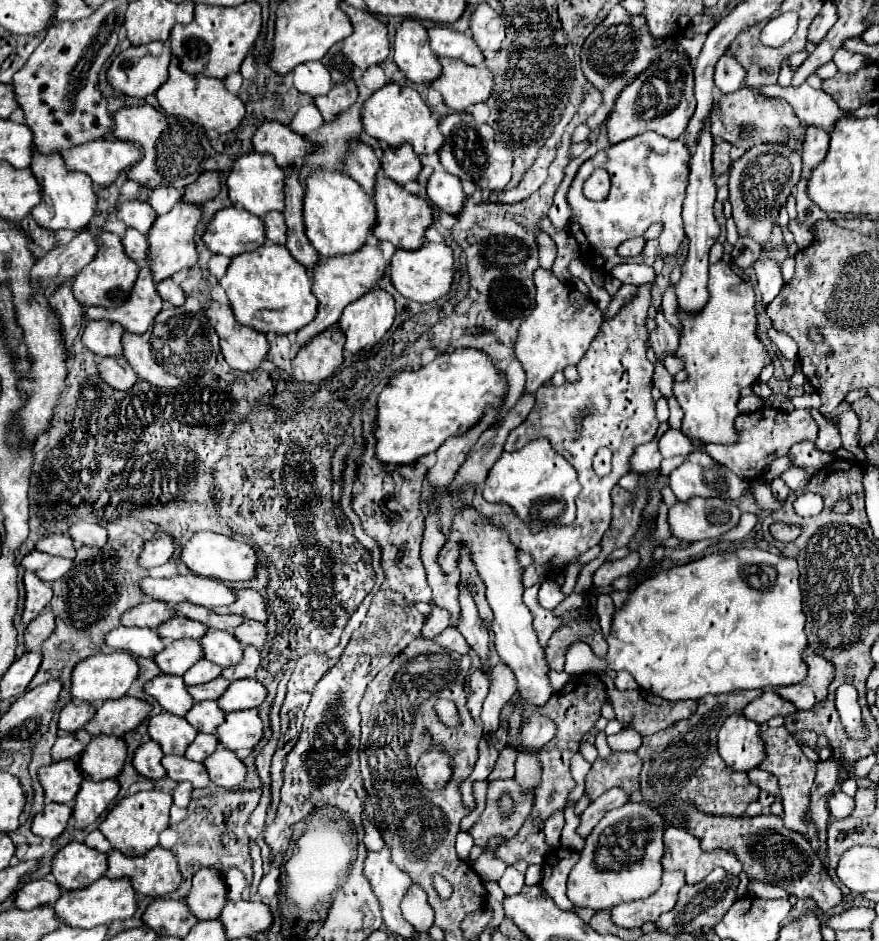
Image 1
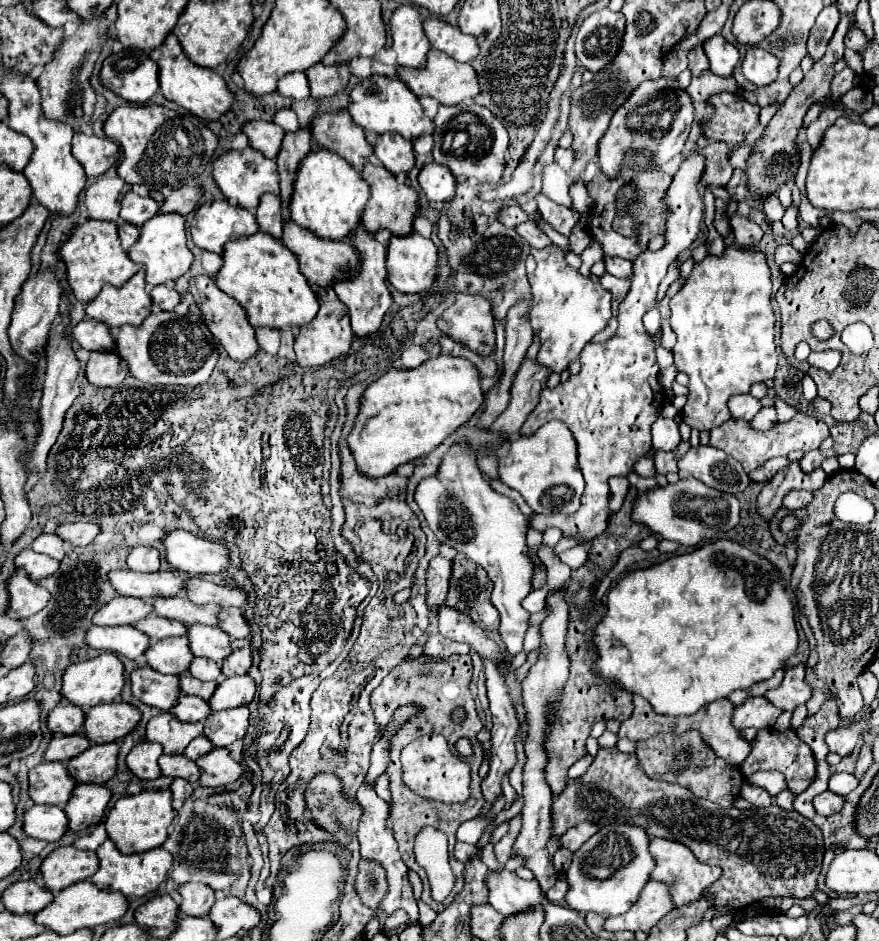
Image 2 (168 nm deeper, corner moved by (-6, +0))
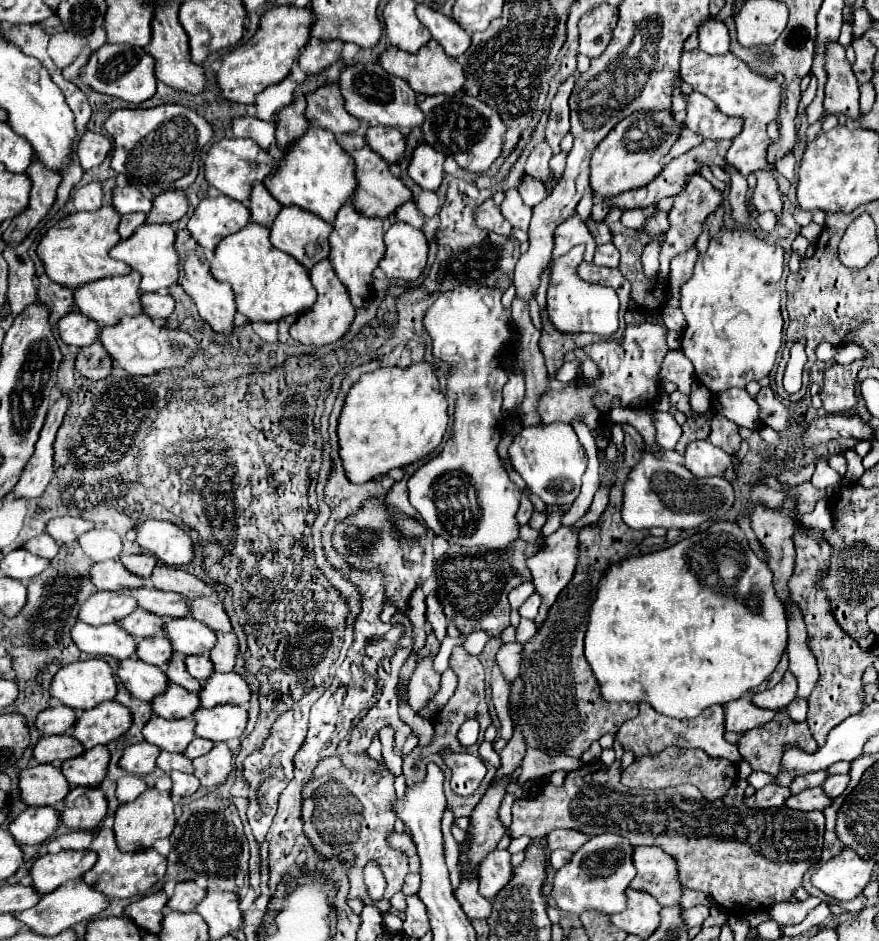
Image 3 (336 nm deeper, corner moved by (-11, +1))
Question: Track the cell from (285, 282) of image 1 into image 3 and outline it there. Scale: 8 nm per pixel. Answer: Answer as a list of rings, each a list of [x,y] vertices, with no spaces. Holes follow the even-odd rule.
[[[248,223],[242,231],[222,239],[214,251],[210,271],[218,281],[230,283],[236,295],[236,309],[246,315],[250,323],[302,315],[316,303],[316,289],[312,287],[308,271],[294,257],[276,249],[270,243],[270,229],[258,223]]]

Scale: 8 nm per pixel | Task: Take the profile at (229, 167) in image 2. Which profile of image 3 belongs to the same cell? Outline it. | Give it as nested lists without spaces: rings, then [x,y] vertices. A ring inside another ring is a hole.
[[[222,139],[210,147],[204,165],[206,165],[206,181],[212,187],[216,187],[220,193],[224,193],[230,199],[238,199],[246,203],[252,191],[252,183],[256,181],[264,183],[266,177],[270,177],[280,167],[280,159],[260,149],[252,139]],[[250,159],[256,159],[256,161],[250,161]]]

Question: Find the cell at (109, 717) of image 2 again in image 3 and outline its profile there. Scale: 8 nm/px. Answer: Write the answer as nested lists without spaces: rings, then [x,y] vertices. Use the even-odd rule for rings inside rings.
[[[106,701],[90,711],[84,711],[78,717],[72,735],[86,749],[92,749],[96,745],[108,745],[110,741],[120,739],[130,727],[132,727],[130,709],[120,705],[118,701]]]

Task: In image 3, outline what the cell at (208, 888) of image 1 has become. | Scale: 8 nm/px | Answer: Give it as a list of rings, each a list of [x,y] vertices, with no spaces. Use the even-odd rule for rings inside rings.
[[[184,881],[176,885],[176,893],[170,897],[168,907],[172,911],[188,913],[188,911],[194,911],[204,897],[206,897],[206,889],[200,889],[194,881]]]

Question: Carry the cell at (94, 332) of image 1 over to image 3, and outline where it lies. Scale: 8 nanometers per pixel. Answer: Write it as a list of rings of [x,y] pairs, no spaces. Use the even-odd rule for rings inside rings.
[[[72,311],[64,319],[60,319],[58,331],[60,331],[60,337],[66,345],[88,347],[98,341],[100,327],[92,319],[86,319],[86,315]]]

